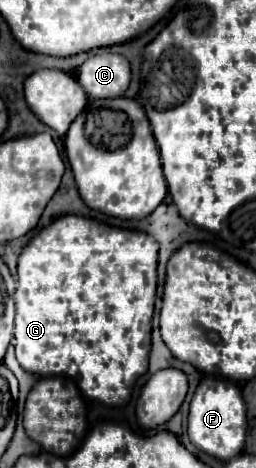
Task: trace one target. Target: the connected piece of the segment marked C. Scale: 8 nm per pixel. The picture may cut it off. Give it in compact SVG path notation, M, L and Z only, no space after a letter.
M103 53L89 57L77 75L85 93L93 99L107 99L107 97L121 97L131 79L129 61L123 55Z

